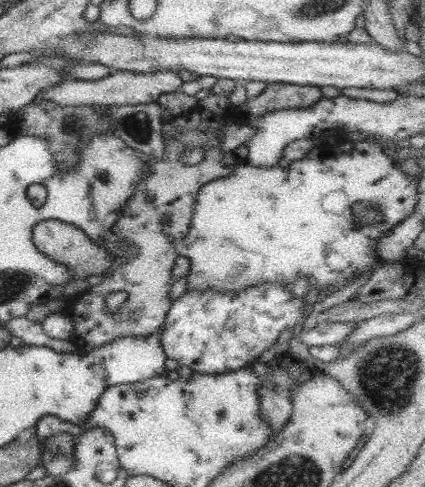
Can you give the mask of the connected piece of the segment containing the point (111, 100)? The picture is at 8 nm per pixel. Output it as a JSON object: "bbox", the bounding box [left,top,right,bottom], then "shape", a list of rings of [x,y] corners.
{"bbox":[35,70,183,108],"shape":[[[170,70],[158,72],[128,72],[112,71],[110,75],[96,79],[69,79],[55,84],[53,87],[41,90],[35,102],[50,101],[62,106],[108,106],[115,108],[119,105],[137,105],[156,103],[161,94],[178,91],[183,83],[180,76]]]}

